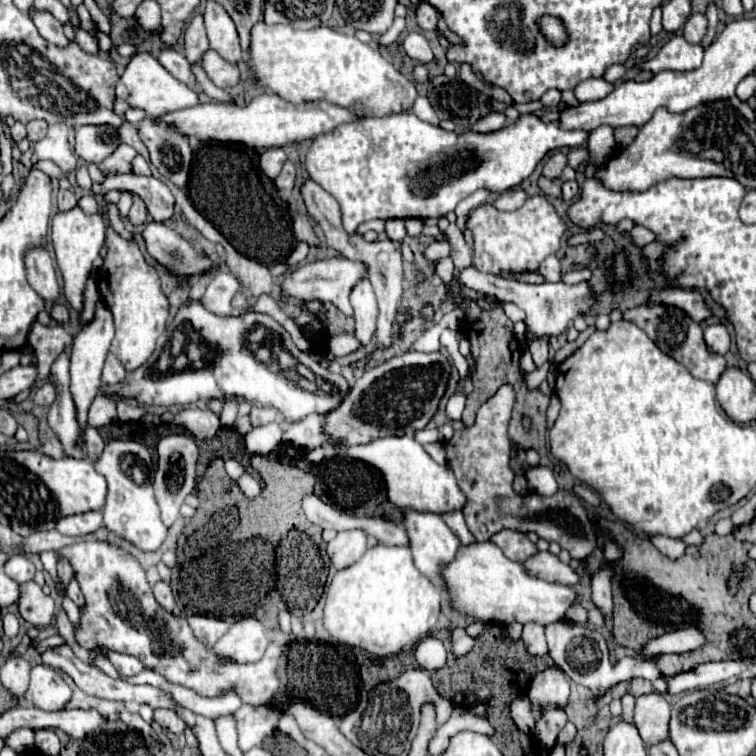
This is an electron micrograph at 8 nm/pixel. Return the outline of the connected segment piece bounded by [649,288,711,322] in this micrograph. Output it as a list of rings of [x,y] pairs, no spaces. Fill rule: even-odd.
[[[667,290],[667,292],[653,292],[649,302],[663,302],[669,306],[677,306],[685,310],[695,322],[703,322],[705,318],[711,316],[711,310],[707,308],[703,296],[697,290]]]

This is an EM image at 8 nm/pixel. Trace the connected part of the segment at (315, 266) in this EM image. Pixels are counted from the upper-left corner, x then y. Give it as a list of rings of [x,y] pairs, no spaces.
[[[331,258],[321,262],[303,264],[297,272],[291,274],[289,280],[283,284],[283,294],[291,298],[303,298],[303,300],[321,300],[321,302],[333,302],[345,316],[353,316],[353,308],[349,304],[349,292],[355,286],[359,278],[367,276],[367,270],[361,262],[351,262],[347,258]]]

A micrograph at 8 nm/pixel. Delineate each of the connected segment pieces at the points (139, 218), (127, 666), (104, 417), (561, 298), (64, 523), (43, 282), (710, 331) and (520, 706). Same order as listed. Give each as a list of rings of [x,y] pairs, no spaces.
[[[135,196],[135,202],[133,202],[131,212],[129,212],[129,220],[131,220],[131,224],[139,226],[145,222],[145,218],[147,218],[147,208],[145,208],[143,200],[139,196]]]
[[[107,652],[107,658],[109,658],[109,662],[121,672],[123,678],[127,678],[127,676],[135,676],[135,674],[139,674],[139,672],[144,669],[144,665],[141,664],[137,658],[127,656],[127,654]]]
[[[99,394],[91,408],[89,408],[89,426],[101,428],[105,424],[111,424],[115,420],[115,404],[119,402],[119,398],[115,398],[113,394]]]
[[[549,254],[549,258],[545,258],[541,262],[539,274],[543,274],[543,278],[549,280],[549,282],[525,284],[525,282],[503,278],[503,276],[495,276],[495,274],[483,274],[477,268],[469,266],[467,270],[463,270],[459,282],[467,288],[487,292],[487,294],[495,294],[497,298],[507,300],[507,302],[515,302],[521,310],[525,310],[525,314],[527,314],[525,324],[533,334],[537,334],[537,336],[563,334],[567,330],[569,320],[575,320],[583,310],[587,310],[593,304],[593,298],[589,294],[589,286],[585,282],[575,284],[575,286],[567,286],[567,284],[559,282],[561,280],[561,268],[559,268],[559,258],[555,254]]]
[[[89,510],[85,514],[73,514],[73,516],[61,518],[61,522],[57,522],[55,528],[67,536],[83,536],[83,534],[95,532],[101,524],[103,524],[103,512]]]
[[[37,248],[37,250],[27,252],[25,266],[27,266],[27,280],[29,280],[31,288],[45,302],[55,304],[59,300],[61,288],[59,288],[55,264],[53,264],[51,256],[47,254],[47,250],[45,248]]]
[[[711,324],[711,326],[705,326],[705,342],[709,350],[723,356],[731,346],[731,336],[723,324]]]
[[[525,694],[511,702],[511,718],[517,724],[517,728],[527,732],[527,734],[531,734],[535,730],[537,720],[535,720],[533,710],[531,710],[531,700]]]

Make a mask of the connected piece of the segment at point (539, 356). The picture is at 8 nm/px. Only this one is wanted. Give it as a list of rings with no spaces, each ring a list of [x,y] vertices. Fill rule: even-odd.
[[[533,338],[529,340],[529,352],[533,354],[533,360],[537,366],[543,366],[549,356],[549,344],[545,338]]]

